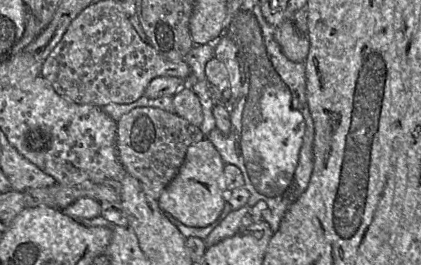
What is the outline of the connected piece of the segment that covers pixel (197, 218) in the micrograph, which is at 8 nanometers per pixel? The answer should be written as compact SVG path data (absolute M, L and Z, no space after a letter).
M204 139L190 146L178 174L157 199L166 215L171 215L189 227L207 227L219 220L226 205L223 181L225 163L214 145Z

